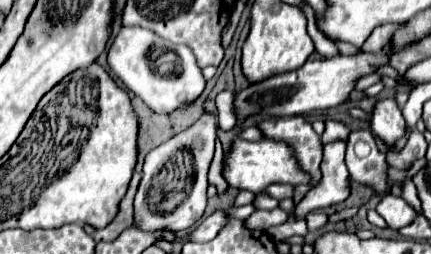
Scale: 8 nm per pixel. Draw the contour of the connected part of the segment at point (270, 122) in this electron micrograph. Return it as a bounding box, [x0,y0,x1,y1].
[258,116,322,205]

